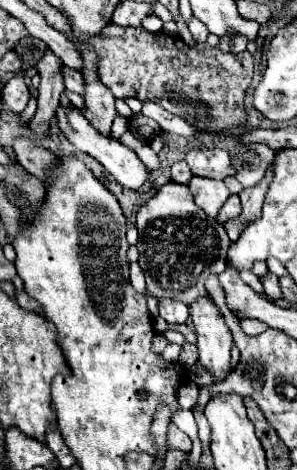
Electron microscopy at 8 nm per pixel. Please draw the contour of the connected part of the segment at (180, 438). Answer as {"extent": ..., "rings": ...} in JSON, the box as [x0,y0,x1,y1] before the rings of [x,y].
{"extent":[166,422,192,452],"rings":[[[170,422],[168,426],[168,436],[166,440],[170,440],[170,448],[176,448],[176,450],[184,450],[184,452],[190,452],[192,450],[192,440],[176,426]]]}

